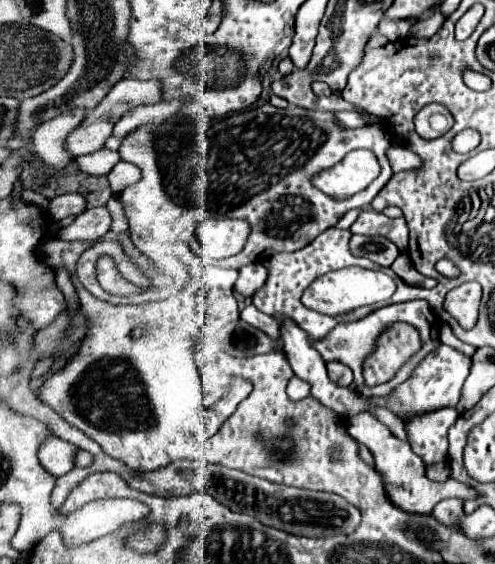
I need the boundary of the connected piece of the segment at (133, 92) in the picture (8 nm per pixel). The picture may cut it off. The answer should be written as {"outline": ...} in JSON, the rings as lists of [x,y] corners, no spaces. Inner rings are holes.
{"outline":[[[121,79],[111,91],[109,95],[93,109],[93,111],[87,111],[85,119],[81,121],[81,125],[67,137],[65,141],[65,149],[73,155],[73,159],[81,157],[81,155],[89,155],[89,153],[95,153],[97,149],[101,149],[107,141],[107,137],[111,135],[115,123],[125,115],[129,113],[133,107],[139,107],[139,105],[155,105],[161,101],[161,81],[159,79],[147,79],[147,81],[139,81],[139,79]]]}

